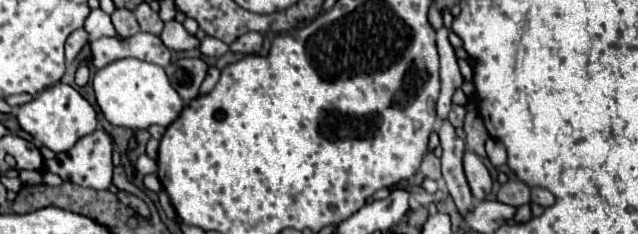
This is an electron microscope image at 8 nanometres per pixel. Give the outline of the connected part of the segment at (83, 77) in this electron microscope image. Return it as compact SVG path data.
M91 56L87 58L87 60L83 60L81 64L79 64L79 68L77 68L77 72L75 72L75 84L79 86L79 88L83 88L87 82L89 82L89 78L91 78L91 70L89 70L89 62L91 62Z

